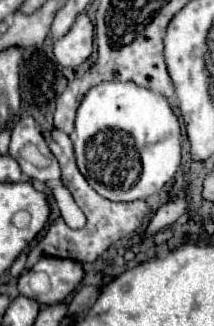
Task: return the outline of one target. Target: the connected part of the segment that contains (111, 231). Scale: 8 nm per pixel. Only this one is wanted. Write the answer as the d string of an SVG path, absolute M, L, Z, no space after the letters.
M53 130L53 136L49 136L49 148L51 152L57 156L59 164L61 164L61 178L65 182L65 186L71 190L77 206L85 212L87 216L87 224L83 230L71 230L65 226L63 218L55 220L51 224L51 228L47 230L47 234L43 236L43 240L39 240L39 244L31 250L29 258L27 258L27 268L31 268L41 256L55 256L55 258L71 258L77 262L95 262L113 242L133 234L139 226L143 216L147 214L147 204L137 200L137 202L111 202L103 196L99 196L83 178L83 174L77 168L75 162L75 152L73 152L73 144L71 138L67 134L61 134L59 130Z

